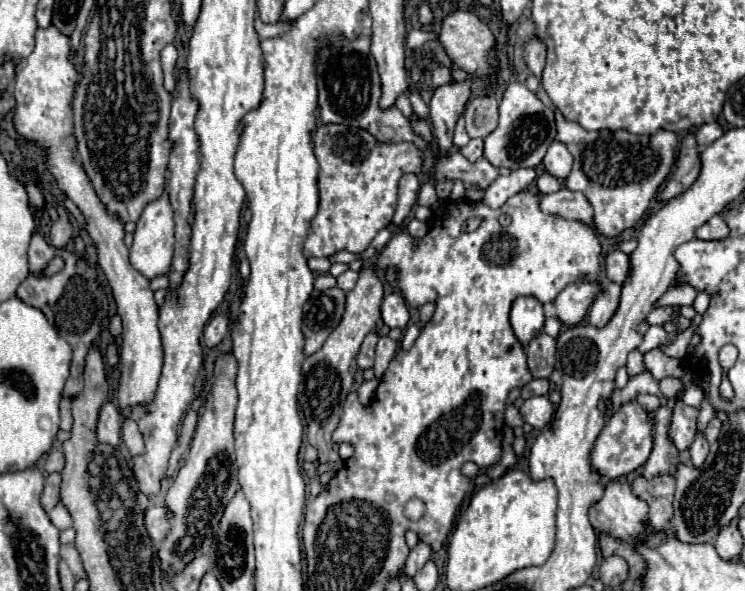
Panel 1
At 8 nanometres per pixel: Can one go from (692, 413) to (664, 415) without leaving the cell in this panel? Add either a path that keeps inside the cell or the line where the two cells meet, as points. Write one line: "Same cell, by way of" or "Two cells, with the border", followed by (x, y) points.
Two cells, with the border (678, 400), (675, 403), (675, 406), (673, 407), (672, 421), (669, 429), (669, 437), (674, 441), (676, 448), (681, 453)

